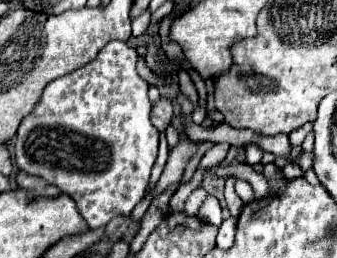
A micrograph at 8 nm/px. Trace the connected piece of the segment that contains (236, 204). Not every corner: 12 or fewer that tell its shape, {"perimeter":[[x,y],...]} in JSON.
{"perimeter":[[234,175],[225,180],[224,197],[237,219],[245,204],[237,195]]}

